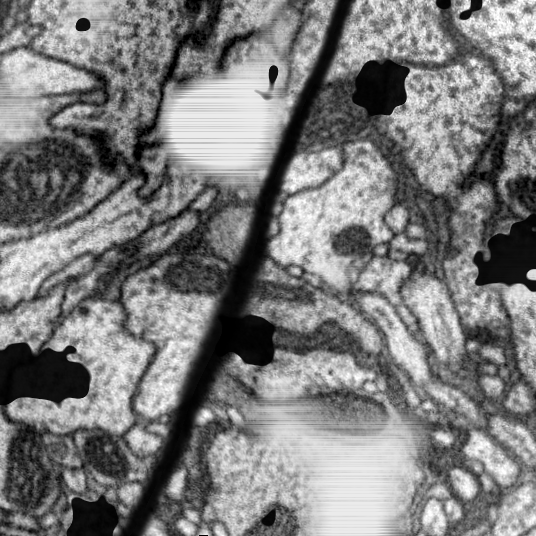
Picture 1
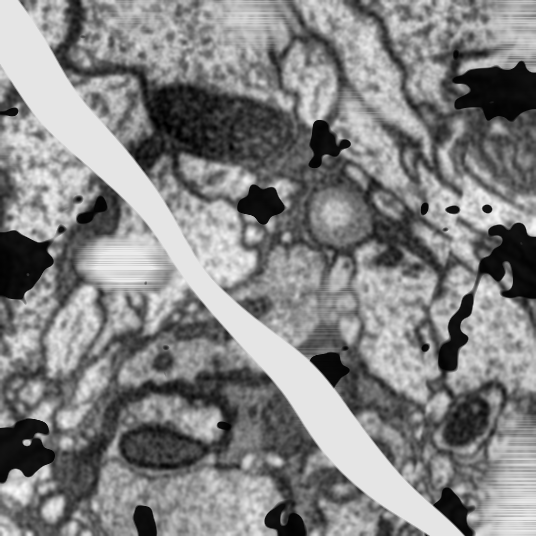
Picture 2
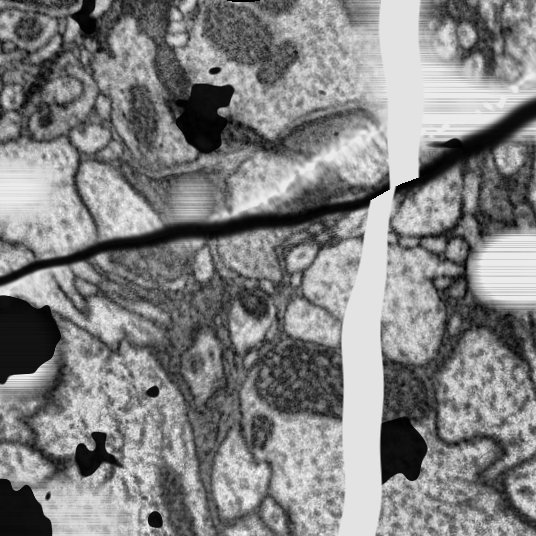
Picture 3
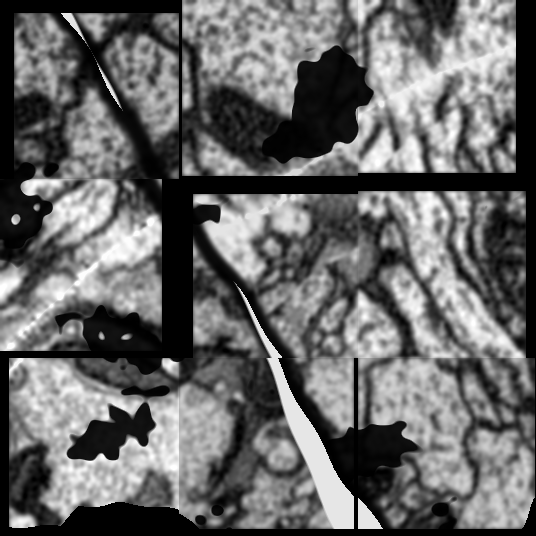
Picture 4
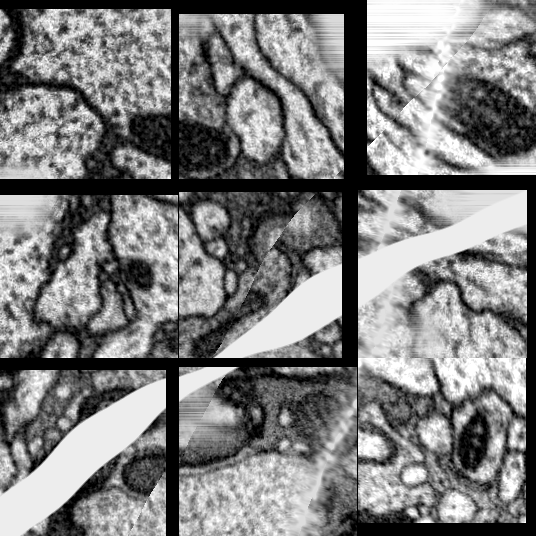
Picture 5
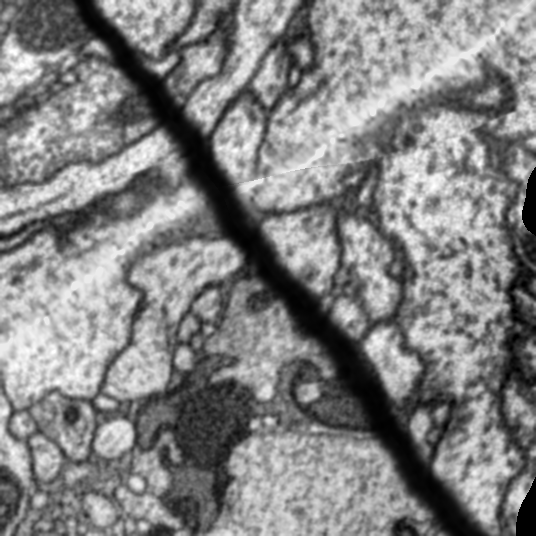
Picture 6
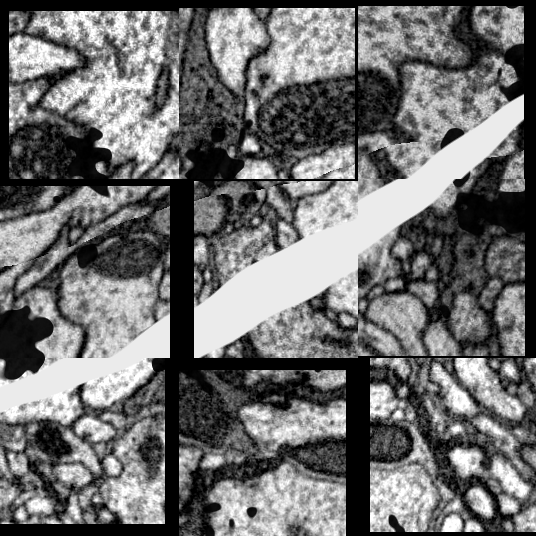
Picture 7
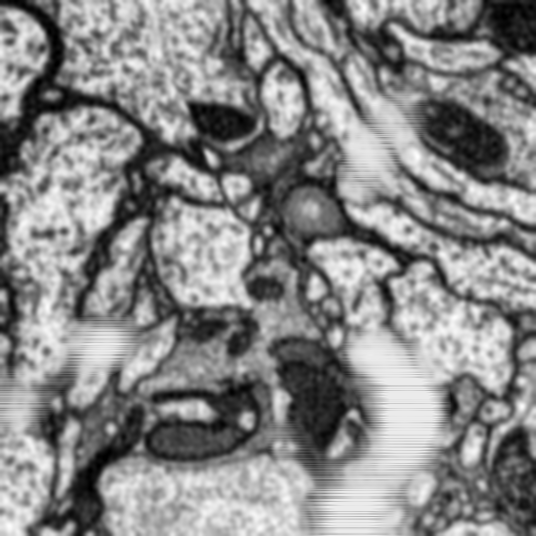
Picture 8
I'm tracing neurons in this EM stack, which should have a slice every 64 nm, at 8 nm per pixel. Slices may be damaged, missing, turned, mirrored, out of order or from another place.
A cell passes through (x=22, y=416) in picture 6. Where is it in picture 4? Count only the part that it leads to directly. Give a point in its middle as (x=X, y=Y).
(x=414, y=498)

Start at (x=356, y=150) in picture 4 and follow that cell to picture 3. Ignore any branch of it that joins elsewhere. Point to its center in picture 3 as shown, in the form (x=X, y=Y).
(x=237, y=484)

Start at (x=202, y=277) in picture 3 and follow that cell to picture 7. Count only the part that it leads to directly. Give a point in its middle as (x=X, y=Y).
(x=198, y=256)

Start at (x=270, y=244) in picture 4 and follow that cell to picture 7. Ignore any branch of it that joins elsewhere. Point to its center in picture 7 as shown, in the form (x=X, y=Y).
(x=286, y=237)

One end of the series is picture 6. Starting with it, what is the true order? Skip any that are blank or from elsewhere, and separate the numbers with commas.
6, 8, 5, 4, 2, 1, 7, 3

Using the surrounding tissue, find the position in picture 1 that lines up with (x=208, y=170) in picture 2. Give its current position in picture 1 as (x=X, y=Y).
(x=318, y=161)

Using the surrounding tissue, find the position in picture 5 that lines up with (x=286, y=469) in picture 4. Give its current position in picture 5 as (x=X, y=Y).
(x=385, y=457)

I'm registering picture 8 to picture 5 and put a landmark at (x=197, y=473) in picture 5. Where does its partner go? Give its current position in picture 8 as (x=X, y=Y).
(x=188, y=466)

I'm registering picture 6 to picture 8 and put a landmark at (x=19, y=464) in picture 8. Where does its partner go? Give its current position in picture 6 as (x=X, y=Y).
(x=469, y=477)

